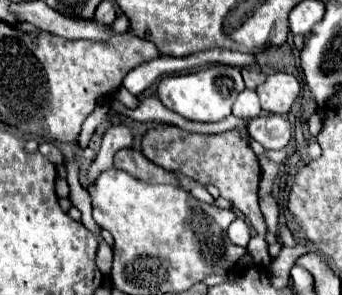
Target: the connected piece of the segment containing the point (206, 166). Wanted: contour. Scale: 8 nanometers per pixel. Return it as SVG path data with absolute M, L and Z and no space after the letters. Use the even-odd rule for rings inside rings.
M157 125L149 129L143 137L143 155L167 171L181 171L183 175L195 181L215 185L221 197L231 201L233 207L251 221L251 225L258 233L255 238L250 239L247 246L254 264L261 265L261 267L267 267L270 264L272 258L268 253L268 244L265 241L267 225L265 225L263 213L257 203L261 167L259 167L257 155L249 147L245 133L233 129L233 131L225 131L219 135L197 135L197 133L187 133L183 129L177 129L175 125ZM167 131L169 131L169 139L163 135Z

